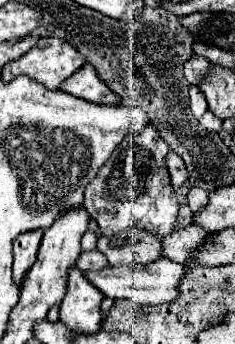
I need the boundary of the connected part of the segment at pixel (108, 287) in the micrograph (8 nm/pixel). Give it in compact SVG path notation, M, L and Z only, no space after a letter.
M161 257L159 261L153 261L151 265L145 265L145 269L137 267L105 267L101 271L85 273L87 279L105 295L111 299L129 299L139 305L161 305L175 301L181 295L181 281L185 277L187 269L183 263L175 263L167 257Z

